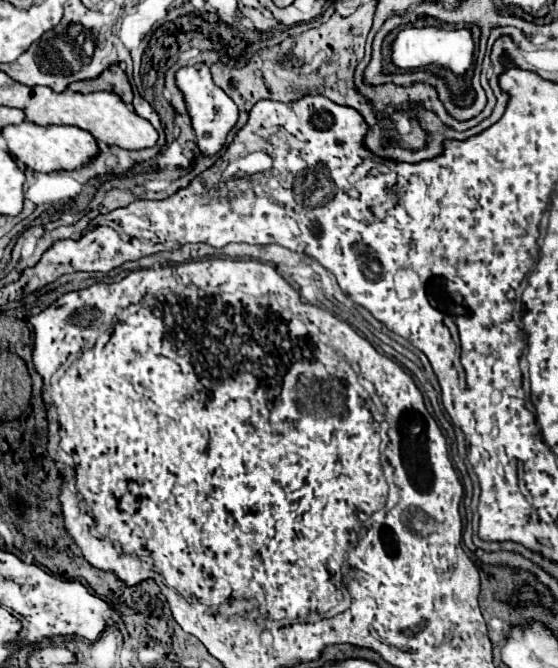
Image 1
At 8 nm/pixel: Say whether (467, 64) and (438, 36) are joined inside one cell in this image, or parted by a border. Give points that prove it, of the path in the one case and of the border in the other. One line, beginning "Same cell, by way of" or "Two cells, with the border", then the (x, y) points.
Same cell, by way of (452, 49)

